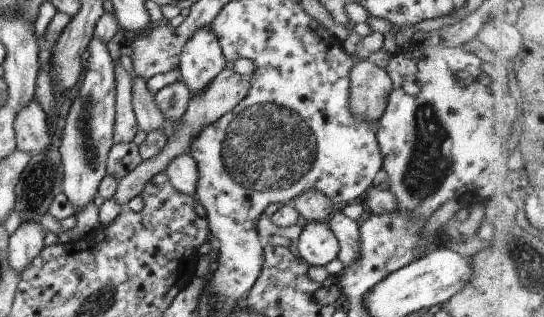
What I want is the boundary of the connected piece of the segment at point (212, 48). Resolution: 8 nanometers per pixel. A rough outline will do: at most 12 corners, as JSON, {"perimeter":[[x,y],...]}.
{"perimeter":[[208,26],[192,34],[178,57],[179,80],[198,95],[224,69]]}

